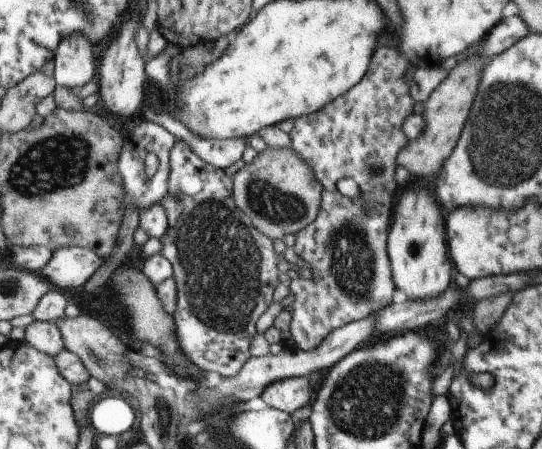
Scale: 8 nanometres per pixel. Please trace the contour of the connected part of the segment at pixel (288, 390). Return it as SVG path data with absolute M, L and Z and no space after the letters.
M305 376L285 378L268 385L260 397L267 406L293 413L299 407L313 405L315 388Z

